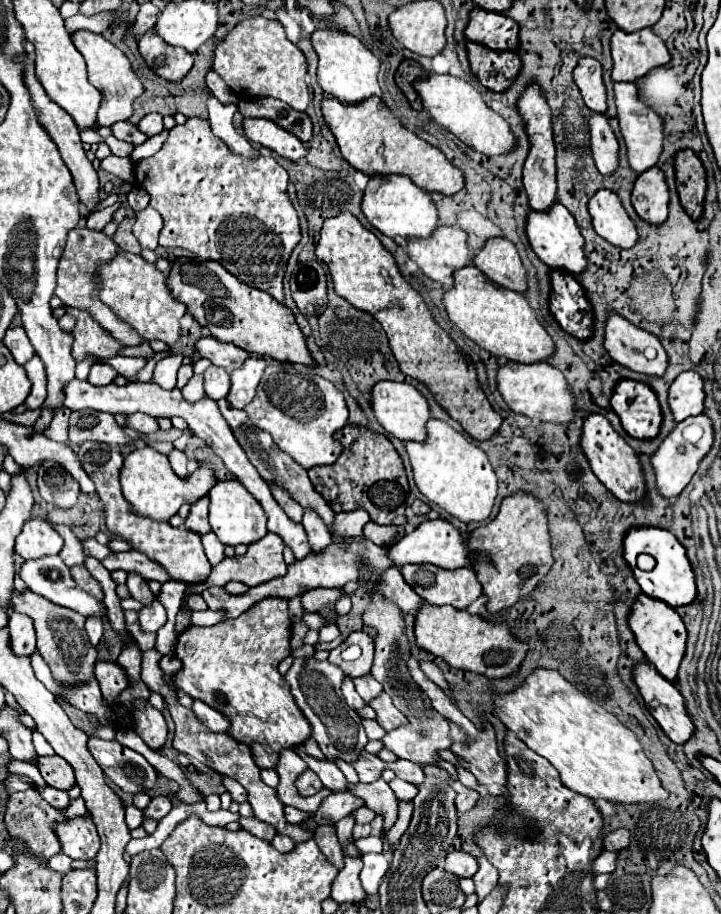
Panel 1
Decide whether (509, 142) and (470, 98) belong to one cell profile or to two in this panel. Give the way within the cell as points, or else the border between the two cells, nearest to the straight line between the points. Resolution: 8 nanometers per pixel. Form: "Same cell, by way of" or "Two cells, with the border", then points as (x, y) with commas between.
Same cell, by way of (484, 125)

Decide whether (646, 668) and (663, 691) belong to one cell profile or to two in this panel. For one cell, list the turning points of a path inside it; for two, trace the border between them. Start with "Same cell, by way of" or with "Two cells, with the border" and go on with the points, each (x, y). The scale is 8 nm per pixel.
Same cell, by way of (651, 681)

